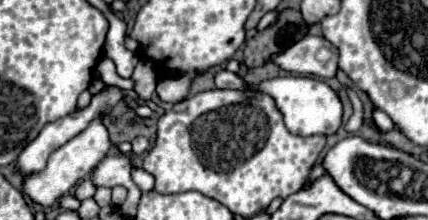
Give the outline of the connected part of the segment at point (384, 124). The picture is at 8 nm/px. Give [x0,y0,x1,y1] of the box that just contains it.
[372,108,394,130]

